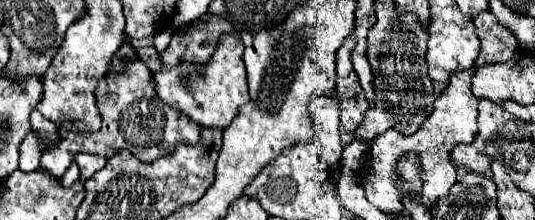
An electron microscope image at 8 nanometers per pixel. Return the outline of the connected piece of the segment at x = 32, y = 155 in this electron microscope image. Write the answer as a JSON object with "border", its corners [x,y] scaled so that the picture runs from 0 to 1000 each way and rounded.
{"border":[[[56,605],[52,623],[49,623],[49,641],[52,641],[52,659],[41,659],[41,686],[37,686],[37,768],[45,777],[45,786],[52,786],[52,777],[64,777],[64,768],[71,768],[75,759],[75,705],[79,705],[79,686],[82,686],[82,668],[71,668],[71,641],[67,641],[71,623],[64,614],[64,605]]]}

